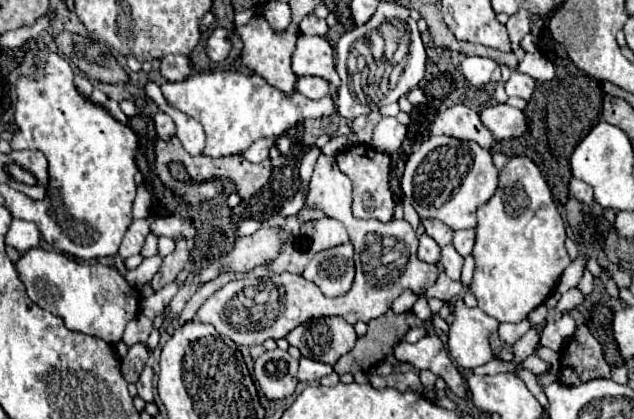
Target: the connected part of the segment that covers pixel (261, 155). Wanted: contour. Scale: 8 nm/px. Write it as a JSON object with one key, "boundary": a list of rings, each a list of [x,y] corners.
{"boundary":[[[264,137],[264,139],[258,139],[256,143],[252,143],[246,151],[244,151],[244,157],[250,161],[250,163],[260,163],[264,159],[268,159],[268,151],[270,147],[274,145],[274,137]]]}

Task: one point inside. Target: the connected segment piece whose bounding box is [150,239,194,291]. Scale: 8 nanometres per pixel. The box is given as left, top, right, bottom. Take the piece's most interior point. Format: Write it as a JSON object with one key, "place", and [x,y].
{"place":[173,263]}

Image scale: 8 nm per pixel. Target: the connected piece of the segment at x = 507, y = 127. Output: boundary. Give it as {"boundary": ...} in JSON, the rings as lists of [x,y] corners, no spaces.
{"boundary":[[[506,103],[482,109],[480,119],[494,133],[494,137],[498,137],[500,141],[520,137],[528,131],[526,113],[522,109],[506,105]]]}

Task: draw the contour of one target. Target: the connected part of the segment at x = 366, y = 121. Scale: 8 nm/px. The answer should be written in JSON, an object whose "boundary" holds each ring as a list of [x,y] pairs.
{"boundary":[[[372,111],[370,115],[360,115],[358,119],[350,121],[350,133],[348,133],[348,143],[358,145],[358,143],[370,143],[372,133],[380,121],[380,113]]]}

